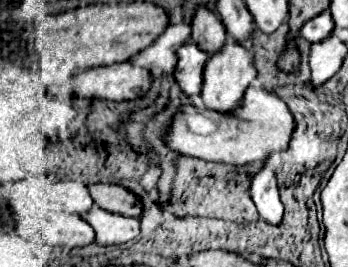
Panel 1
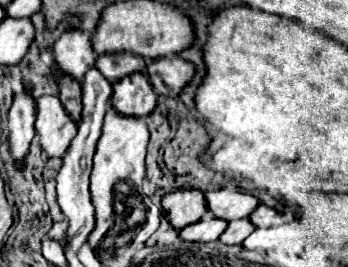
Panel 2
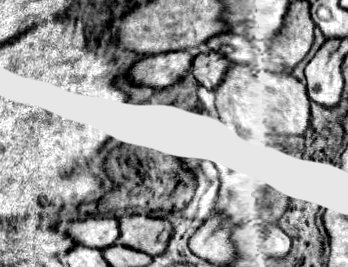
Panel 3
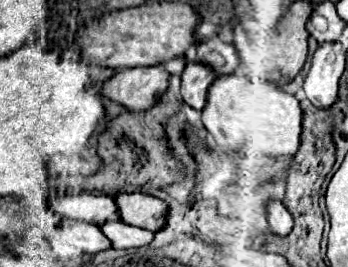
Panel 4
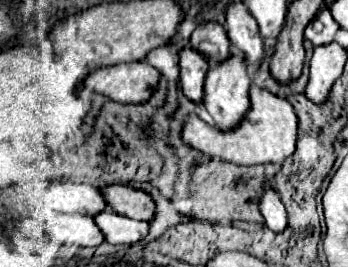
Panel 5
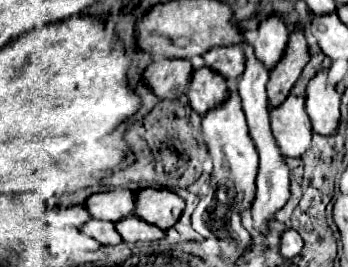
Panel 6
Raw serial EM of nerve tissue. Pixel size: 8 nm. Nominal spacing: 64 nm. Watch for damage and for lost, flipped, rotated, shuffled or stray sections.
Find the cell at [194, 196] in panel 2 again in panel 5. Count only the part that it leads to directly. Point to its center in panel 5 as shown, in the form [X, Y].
[135, 204]

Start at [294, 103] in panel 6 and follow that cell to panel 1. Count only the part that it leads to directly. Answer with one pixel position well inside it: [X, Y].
[263, 127]

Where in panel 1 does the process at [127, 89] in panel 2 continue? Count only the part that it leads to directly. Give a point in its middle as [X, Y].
[192, 60]

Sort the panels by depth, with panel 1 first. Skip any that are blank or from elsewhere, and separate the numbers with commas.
1, 5, 4, 3, 6, 2

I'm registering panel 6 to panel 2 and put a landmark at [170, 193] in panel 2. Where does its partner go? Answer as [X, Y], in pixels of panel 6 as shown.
[177, 193]

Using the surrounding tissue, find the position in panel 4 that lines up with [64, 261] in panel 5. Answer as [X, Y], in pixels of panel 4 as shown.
[63, 266]

